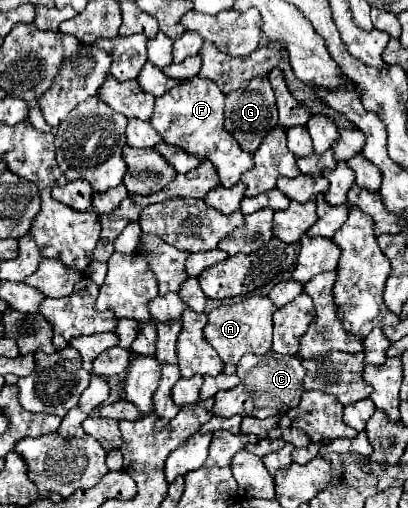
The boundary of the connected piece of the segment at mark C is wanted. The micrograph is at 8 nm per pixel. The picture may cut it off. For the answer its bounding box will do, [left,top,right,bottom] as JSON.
[213,352,305,418]

